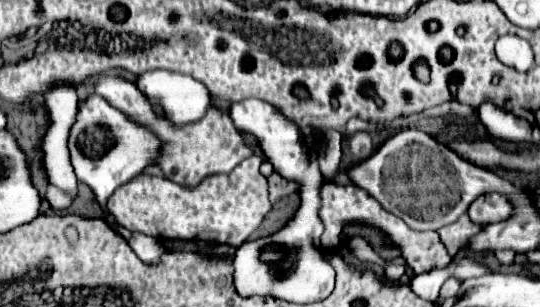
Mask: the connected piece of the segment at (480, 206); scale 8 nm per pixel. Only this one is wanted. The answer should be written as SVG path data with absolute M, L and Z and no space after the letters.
M484 194L480 198L476 198L470 204L470 218L472 222L484 226L484 224L494 224L500 220L506 220L512 214L512 206L510 202L502 196L502 194Z

